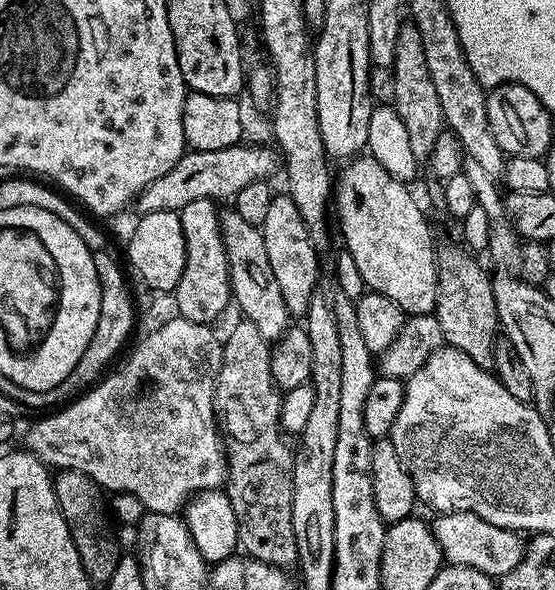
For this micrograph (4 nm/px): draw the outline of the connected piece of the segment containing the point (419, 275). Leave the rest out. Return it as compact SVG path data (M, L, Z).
M371 157L353 158L345 167L348 168L345 169L344 176L341 179L339 176L334 183L334 213L335 216L337 213L340 217L340 231L344 234L343 246L350 253L350 257L354 257L354 261L358 265L358 273L362 273L362 281L364 282L365 288L370 291L382 293L382 297L390 297L390 301L394 301L394 305L398 305L398 309L402 309L405 316L433 314L436 309L436 294L438 293L436 247L434 246L434 242L432 243L432 231L428 228L428 219L424 216L423 209L416 204L415 197L408 192L410 190L409 184L390 177L390 173L386 173L386 169L382 169L382 165L378 165L378 161L374 161Z

